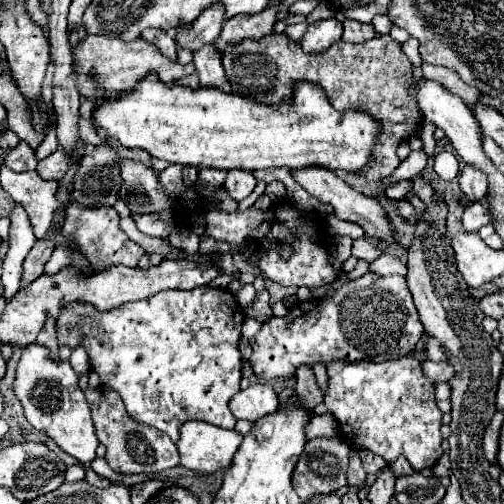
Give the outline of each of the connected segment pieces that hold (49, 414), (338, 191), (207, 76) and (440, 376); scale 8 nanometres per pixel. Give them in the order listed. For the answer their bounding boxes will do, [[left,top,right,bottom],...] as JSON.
[[13,343,99,469],[291,167,395,245],[193,43,231,91],[421,361,451,381]]

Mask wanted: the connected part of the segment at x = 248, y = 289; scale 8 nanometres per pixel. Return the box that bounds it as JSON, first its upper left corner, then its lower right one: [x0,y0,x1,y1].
[235,284,256,308]

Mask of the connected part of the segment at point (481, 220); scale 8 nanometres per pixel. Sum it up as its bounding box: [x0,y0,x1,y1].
[463,203,491,231]

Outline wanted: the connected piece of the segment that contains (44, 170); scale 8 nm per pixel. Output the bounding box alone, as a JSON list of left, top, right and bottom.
[37,147,67,181]

